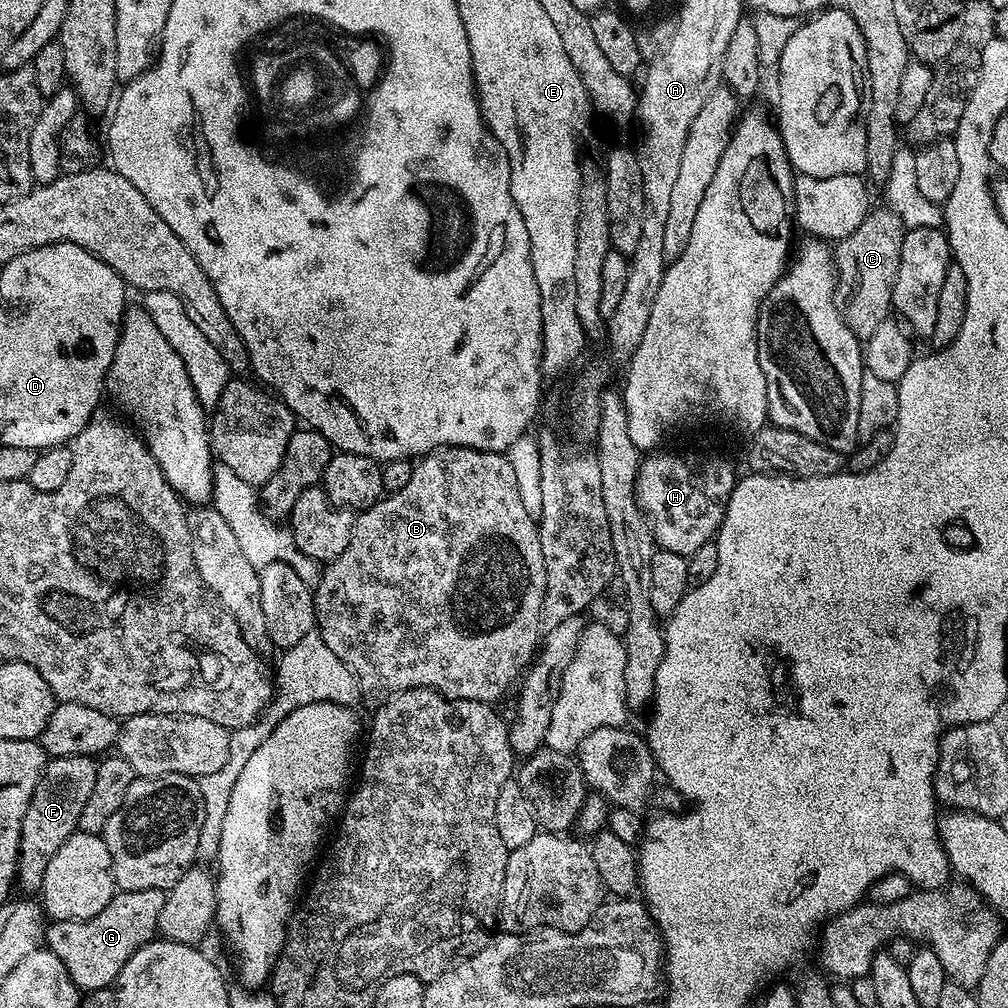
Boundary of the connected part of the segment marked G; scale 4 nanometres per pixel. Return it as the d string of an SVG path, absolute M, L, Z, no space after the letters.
M151 888L150 890L117 891L106 902L106 910L98 910L94 918L89 920L52 920L44 929L44 944L47 951L53 952L60 959L62 966L70 974L81 993L96 992L99 988L115 985L116 976L126 966L126 962L144 944L149 944L158 932L158 914L162 914L165 889Z

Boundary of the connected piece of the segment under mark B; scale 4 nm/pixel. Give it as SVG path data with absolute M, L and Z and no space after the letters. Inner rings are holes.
M436 448L429 452L427 456L419 457L415 461L410 482L402 486L402 490L389 492L374 506L357 511L355 513L356 521L350 530L350 542L338 558L327 561L326 567L321 571L320 580L314 585L314 599L316 601L316 628L320 636L324 639L326 646L334 652L356 676L360 684L361 697L366 701L376 700L383 702L396 692L410 690L411 688L432 688L436 692L441 692L451 700L477 700L483 704L495 705L496 700L500 700L508 692L508 687L515 685L521 677L522 671L530 664L538 650L538 645L542 640L542 617L544 614L544 595L546 594L546 562L542 558L542 542L540 541L540 529L537 521L532 520L526 514L525 507L522 506L521 495L518 492L518 481L514 476L514 469L508 461L507 455L502 452L483 452L473 448Z

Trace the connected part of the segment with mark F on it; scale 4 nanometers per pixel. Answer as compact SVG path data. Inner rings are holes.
M58 756L45 763L44 772L30 798L30 806L26 806L26 814L22 818L16 880L19 887L21 884L28 891L25 893L36 894L43 889L50 858L54 858L54 854L58 854L58 846L62 846L62 842L79 829L82 806L86 806L86 798L90 798L90 790L94 790L96 766L97 761L90 756Z

